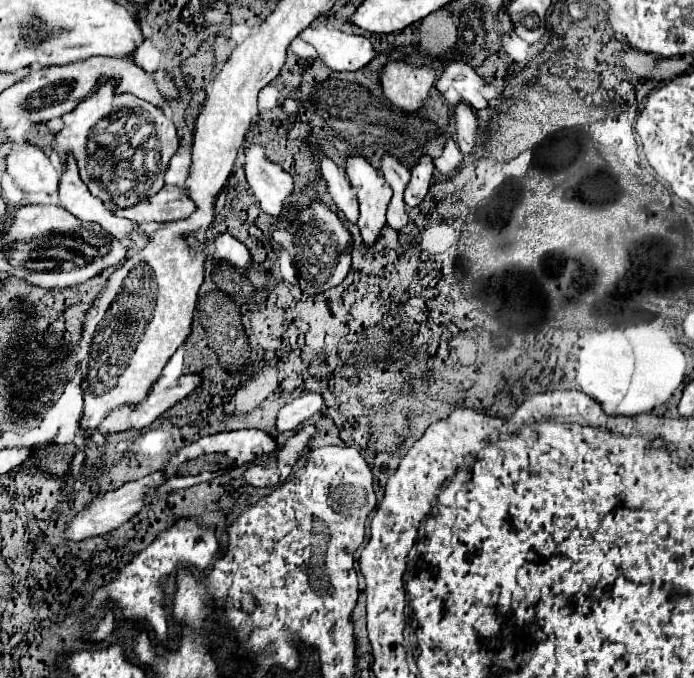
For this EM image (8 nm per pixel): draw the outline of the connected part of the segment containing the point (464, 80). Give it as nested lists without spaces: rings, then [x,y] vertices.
[[[448,62],[448,64],[444,64],[444,70],[436,80],[436,90],[440,94],[444,94],[448,88],[454,88],[462,96],[462,100],[466,104],[480,110],[480,108],[488,106],[488,102],[480,94],[480,88],[484,84],[486,84],[484,78],[478,76],[468,64],[464,64],[464,62]]]

